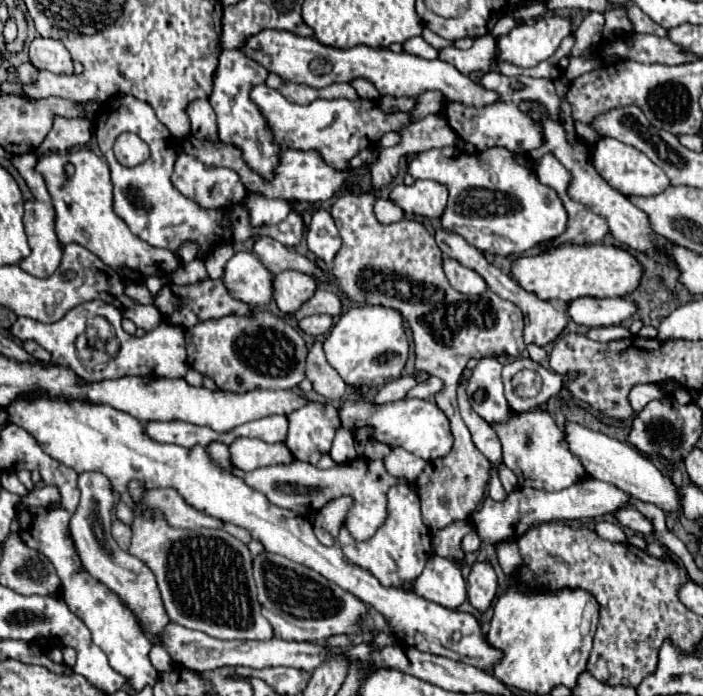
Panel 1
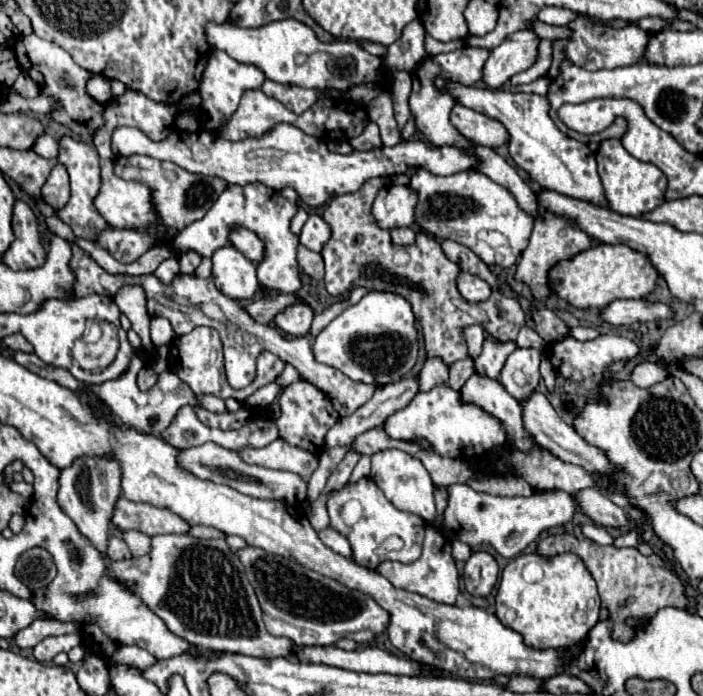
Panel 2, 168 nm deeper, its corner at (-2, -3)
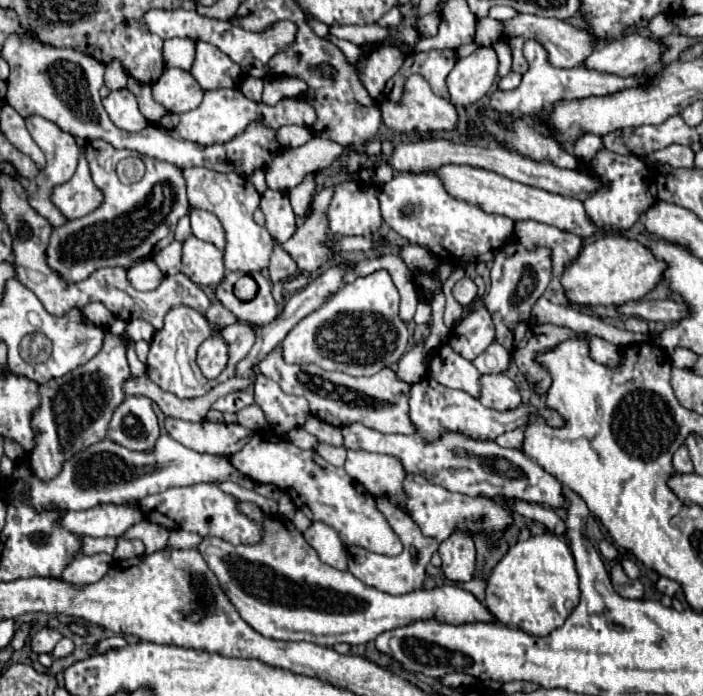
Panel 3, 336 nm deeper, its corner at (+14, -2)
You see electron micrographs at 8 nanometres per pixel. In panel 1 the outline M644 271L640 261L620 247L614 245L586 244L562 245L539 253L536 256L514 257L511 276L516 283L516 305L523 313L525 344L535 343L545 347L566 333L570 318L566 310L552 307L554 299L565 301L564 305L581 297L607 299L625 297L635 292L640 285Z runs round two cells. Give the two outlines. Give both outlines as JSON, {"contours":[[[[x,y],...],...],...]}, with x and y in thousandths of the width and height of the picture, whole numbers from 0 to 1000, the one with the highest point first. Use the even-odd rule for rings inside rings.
{"contours":[[[[834,351],[799,352],[767,364],[762,368],[731,369],[727,397],[747,418],[760,421],[772,431],[804,432],[802,438],[826,427],[863,430],[889,427],[903,420],[910,409],[916,389],[910,375],[882,355],[873,352]]],[[[734,407],[734,438],[744,450],[747,494],[761,493],[767,499],[775,499],[791,490],[805,478],[811,467],[811,457],[805,445],[794,447],[785,441],[788,435],[780,434],[760,421],[747,418]]]]}

